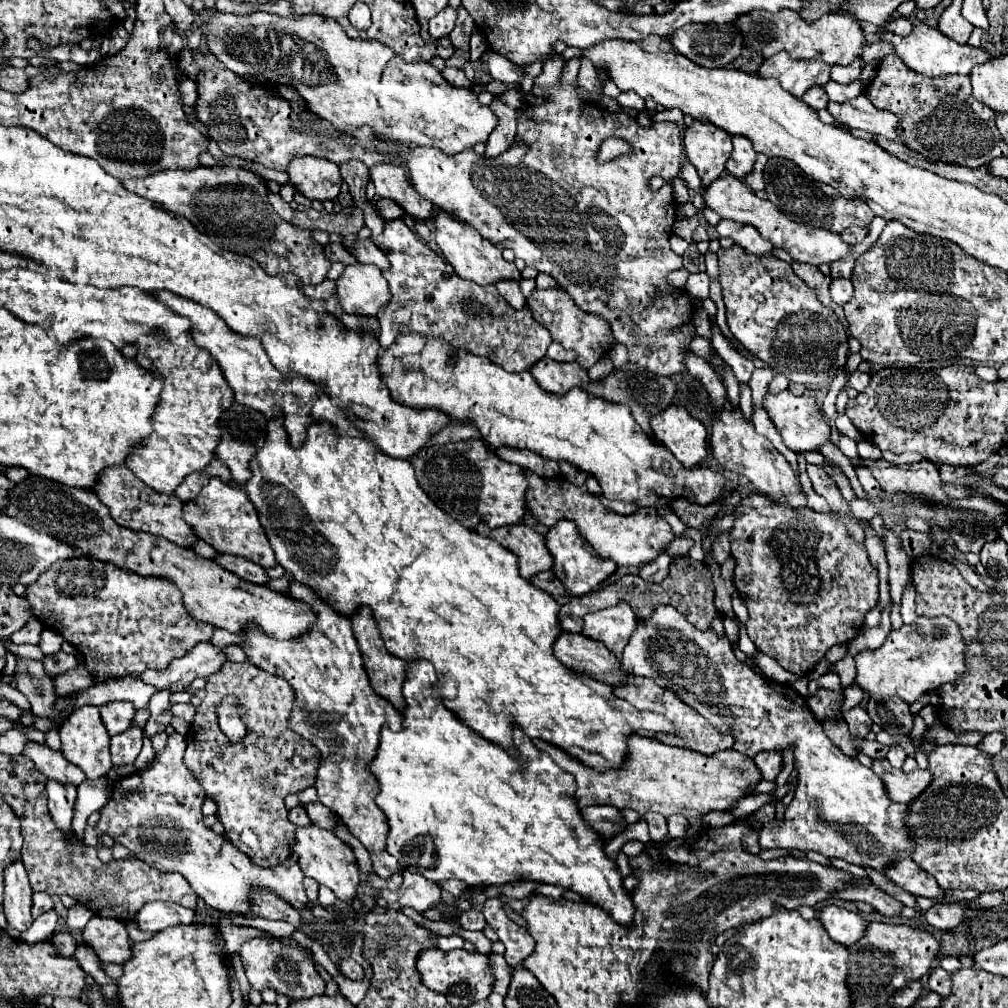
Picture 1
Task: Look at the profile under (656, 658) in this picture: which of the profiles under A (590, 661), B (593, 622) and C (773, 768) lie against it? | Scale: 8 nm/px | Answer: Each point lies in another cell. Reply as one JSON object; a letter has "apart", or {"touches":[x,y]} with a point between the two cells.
{"A":{"touches":[623,668]},"B":{"touches":[628,639]},"C":{"touches":[766,750]}}

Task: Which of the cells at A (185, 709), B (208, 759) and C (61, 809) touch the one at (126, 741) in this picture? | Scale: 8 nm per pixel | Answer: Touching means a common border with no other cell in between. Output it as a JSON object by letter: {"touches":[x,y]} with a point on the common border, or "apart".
{"A":"apart","B":"apart","C":"apart"}

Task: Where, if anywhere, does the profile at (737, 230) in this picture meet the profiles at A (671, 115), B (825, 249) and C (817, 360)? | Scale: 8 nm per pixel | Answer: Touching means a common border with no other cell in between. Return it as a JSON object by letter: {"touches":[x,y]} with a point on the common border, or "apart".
{"A":"apart","B":{"touches":[753,227]},"C":{"touches":[749,252]}}

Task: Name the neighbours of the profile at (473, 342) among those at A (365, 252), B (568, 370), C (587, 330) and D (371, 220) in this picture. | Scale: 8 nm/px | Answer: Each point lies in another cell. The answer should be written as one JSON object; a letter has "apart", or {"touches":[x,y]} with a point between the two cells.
{"A":{"touches":[385,254]},"B":{"touches":[537,362]},"C":{"touches":[540,323]},"D":{"touches":[382,231]}}

